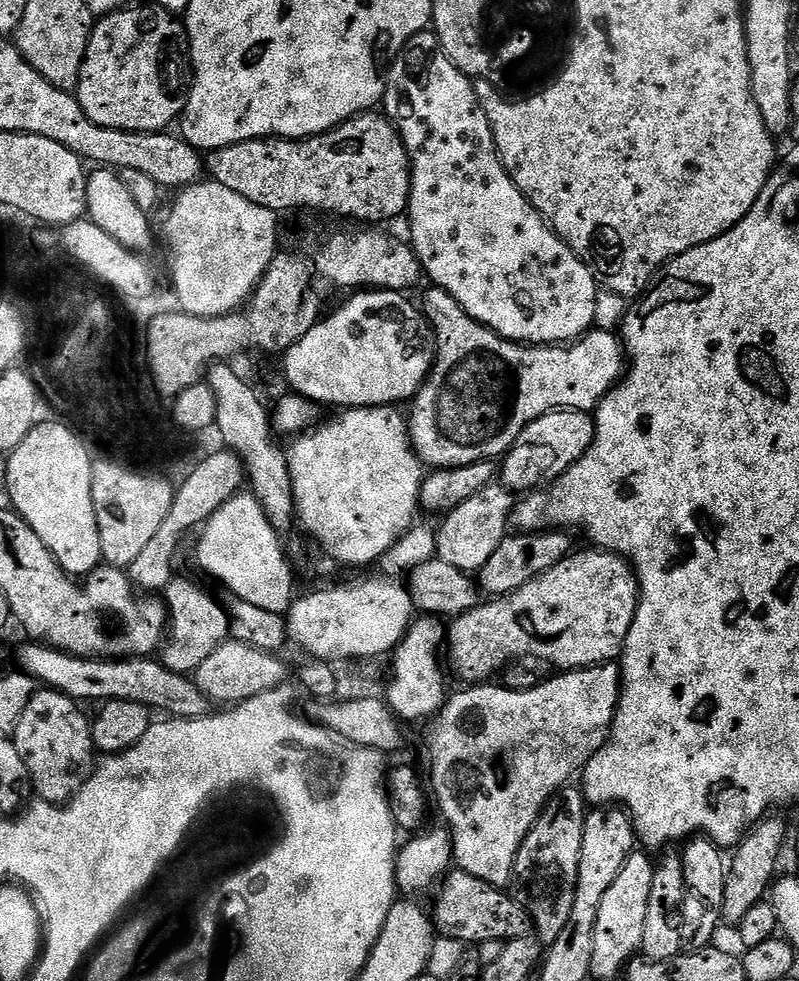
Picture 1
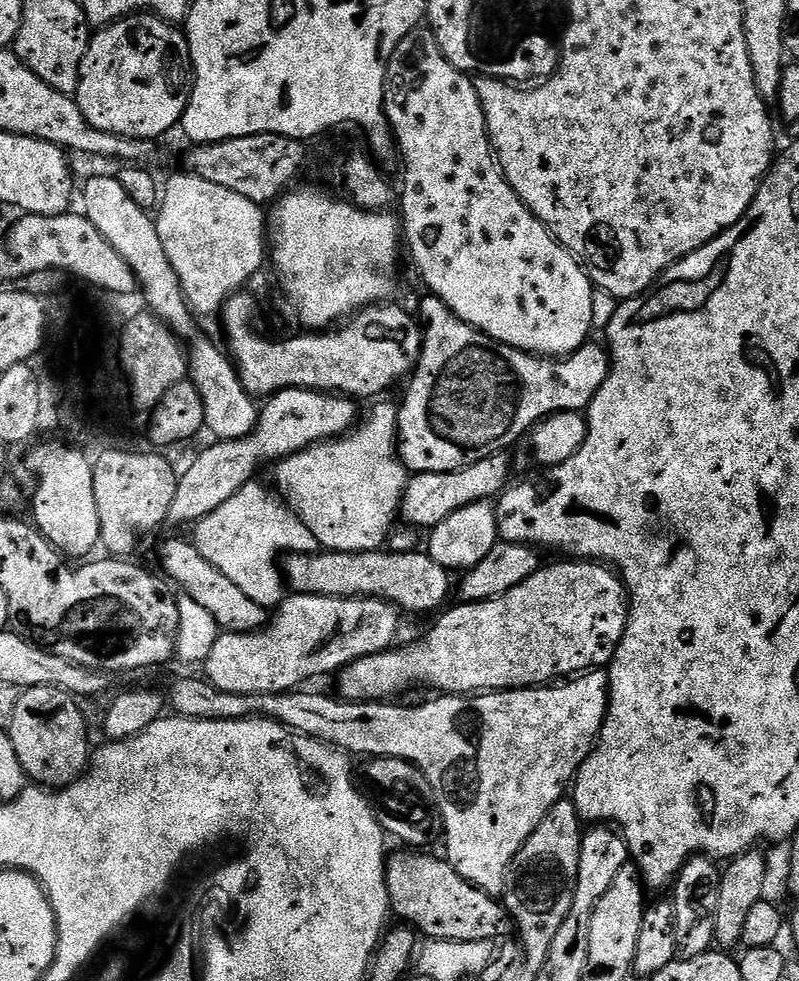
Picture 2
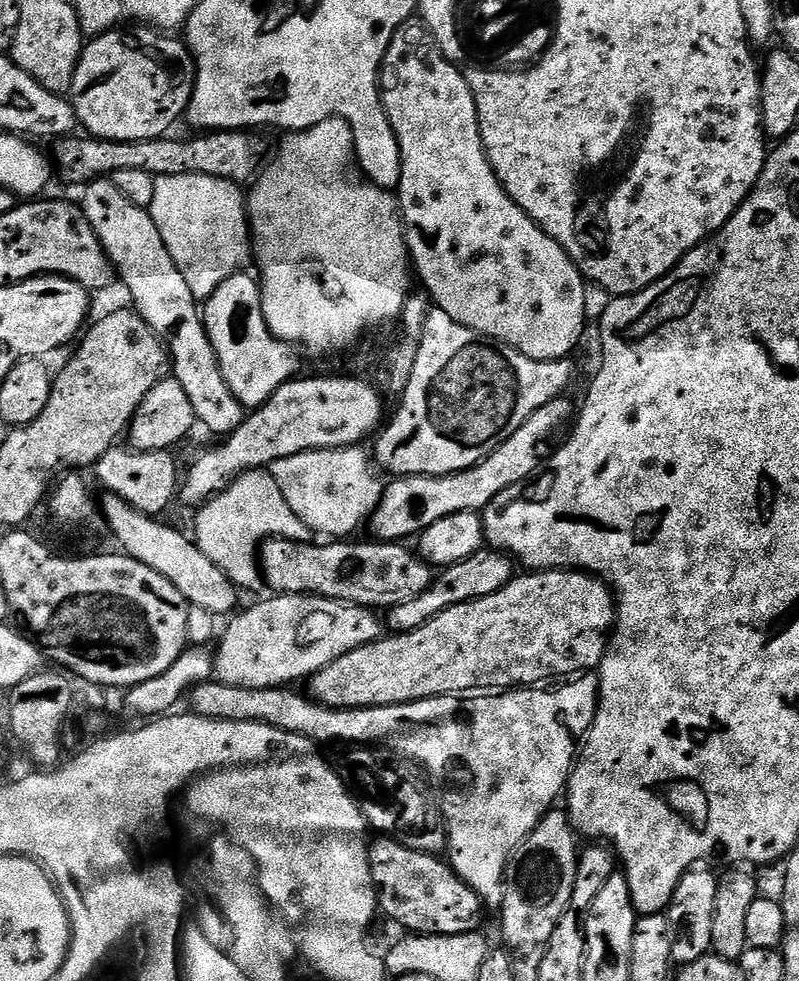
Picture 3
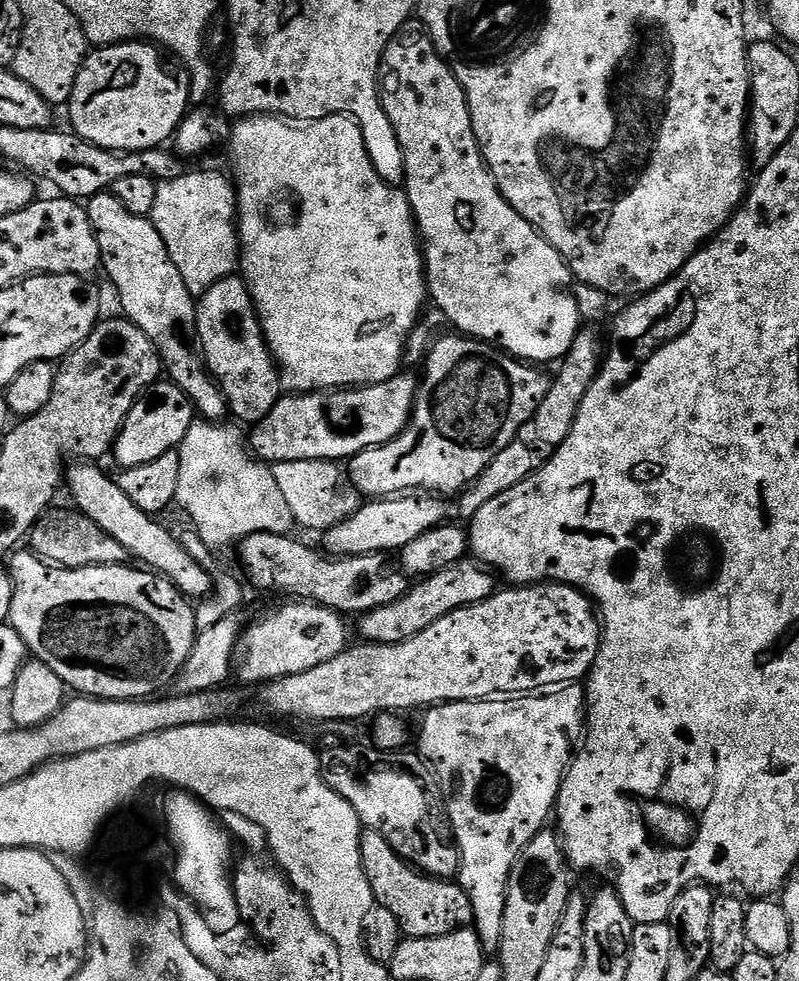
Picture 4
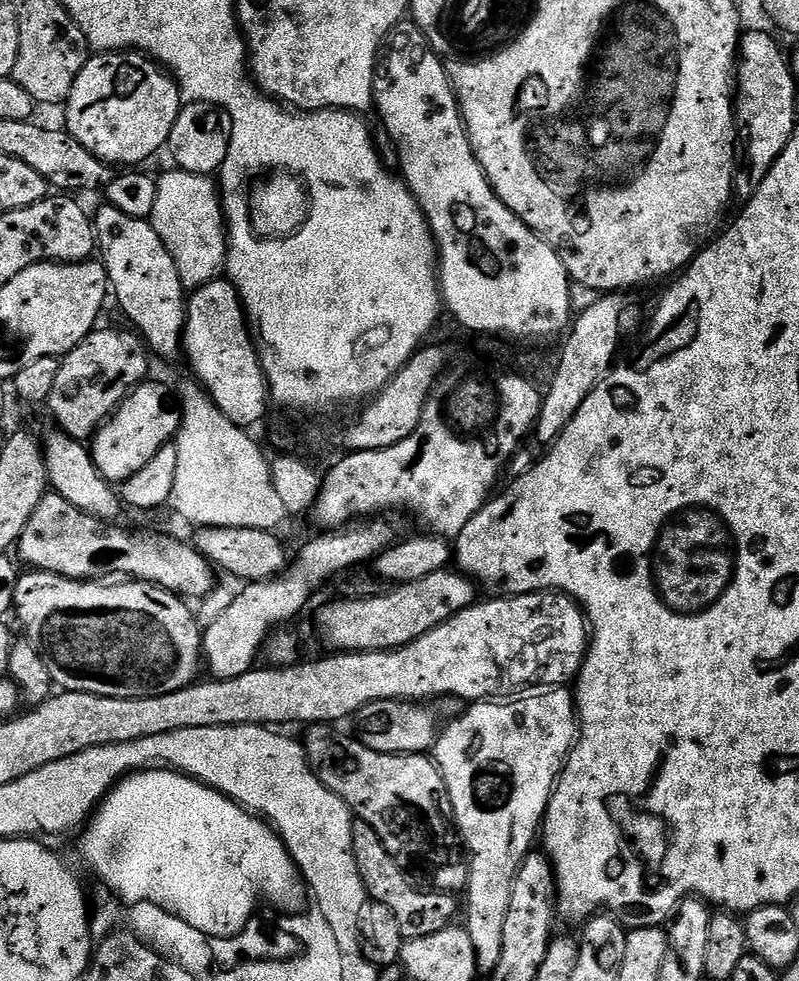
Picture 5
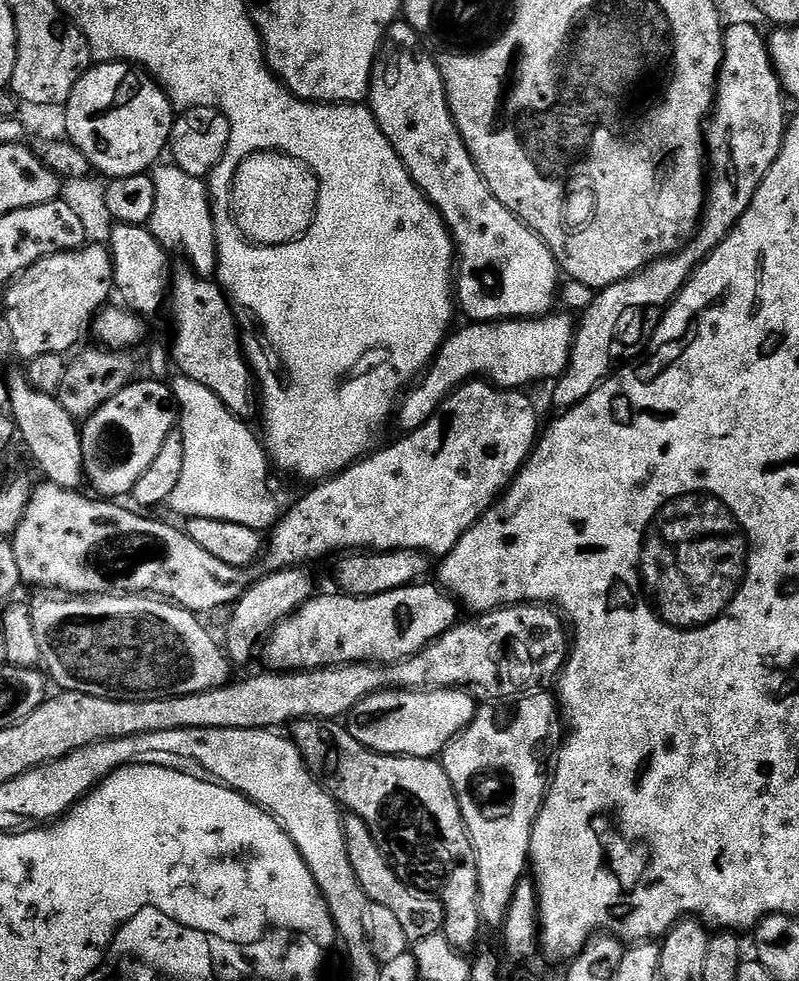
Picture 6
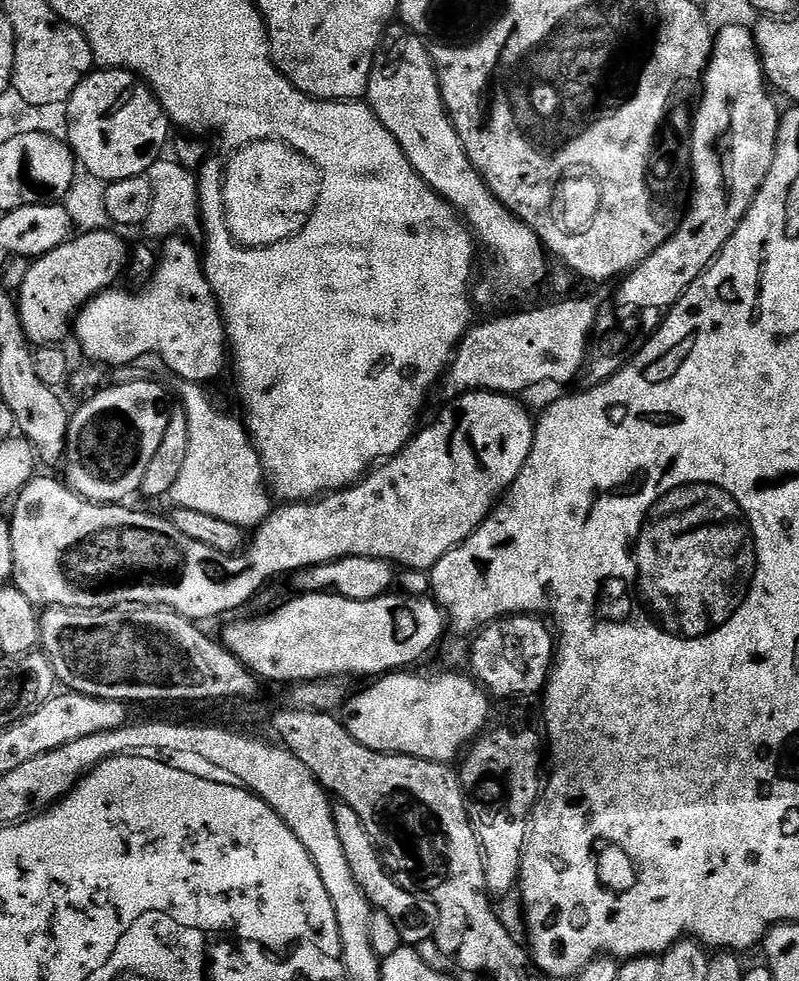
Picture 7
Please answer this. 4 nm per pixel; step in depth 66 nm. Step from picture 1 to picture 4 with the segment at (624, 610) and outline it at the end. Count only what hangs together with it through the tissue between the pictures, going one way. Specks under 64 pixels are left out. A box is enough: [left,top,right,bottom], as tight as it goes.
[259,582,602,720]

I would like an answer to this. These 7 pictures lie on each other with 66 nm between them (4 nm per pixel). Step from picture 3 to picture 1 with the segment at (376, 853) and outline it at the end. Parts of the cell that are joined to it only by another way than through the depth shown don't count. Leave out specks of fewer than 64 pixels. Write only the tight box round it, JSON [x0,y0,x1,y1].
[430,870,529,946]

